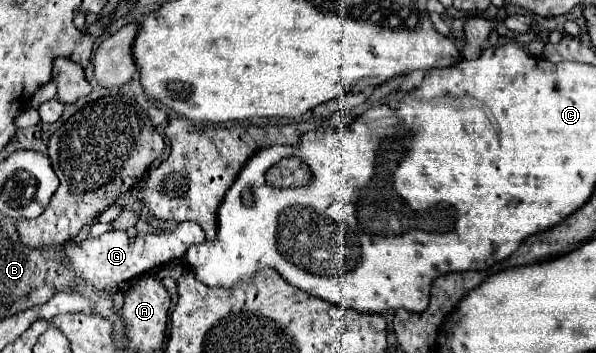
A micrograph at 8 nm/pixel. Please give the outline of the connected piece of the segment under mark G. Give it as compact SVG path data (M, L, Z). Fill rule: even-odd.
M183 221L173 231L167 231L167 233L147 233L147 235L129 237L127 231L109 231L109 233L103 233L101 237L89 235L81 243L67 241L65 251L61 251L59 255L61 255L61 261L65 261L65 267L71 267L75 279L83 279L85 283L93 285L93 289L97 291L107 291L171 259L181 259L187 247L195 243L205 243L203 229L193 221Z

